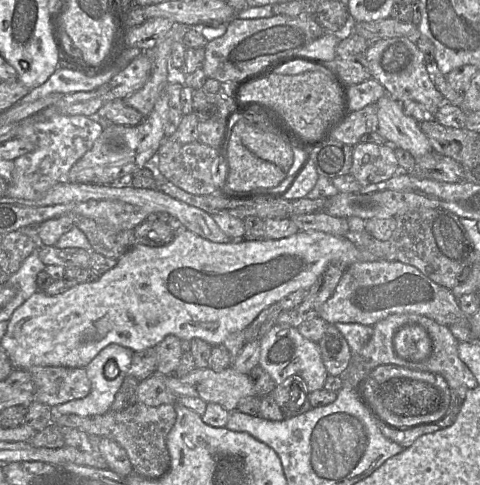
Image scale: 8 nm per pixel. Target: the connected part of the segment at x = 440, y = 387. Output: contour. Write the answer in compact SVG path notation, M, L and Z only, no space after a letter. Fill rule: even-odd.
M393 364L374 368L361 382L358 392L379 421L395 428L436 423L447 415L451 405L451 391L442 375Z

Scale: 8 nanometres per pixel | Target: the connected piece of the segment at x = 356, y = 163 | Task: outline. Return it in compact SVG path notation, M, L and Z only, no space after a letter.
M358 143L353 149L350 174L362 185L386 181L400 172L400 167L390 144Z

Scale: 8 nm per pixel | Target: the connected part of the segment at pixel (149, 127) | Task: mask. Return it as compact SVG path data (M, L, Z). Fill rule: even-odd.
M166 86L161 91L151 113L138 125L109 124L105 126L92 148L87 151L70 169L66 181L81 184L119 184L128 179L135 171L153 166L155 154L165 136L168 121L169 101Z

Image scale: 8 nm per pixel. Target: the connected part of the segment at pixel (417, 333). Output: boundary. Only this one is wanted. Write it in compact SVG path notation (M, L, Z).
M411 324L400 328L393 338L396 354L408 361L421 362L432 353L432 341L420 325Z

